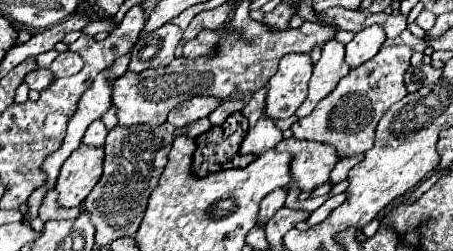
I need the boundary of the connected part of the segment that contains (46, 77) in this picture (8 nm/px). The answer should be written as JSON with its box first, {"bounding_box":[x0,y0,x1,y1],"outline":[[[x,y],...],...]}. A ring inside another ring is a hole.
{"bounding_box":[25,69,53,91],"outline":[[[35,69],[33,73],[27,73],[27,77],[25,77],[25,83],[37,91],[49,87],[51,81],[53,81],[53,73],[49,69]]]}

